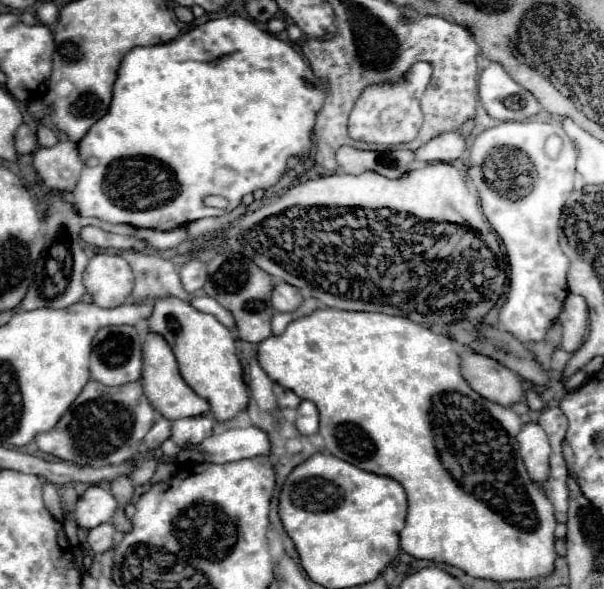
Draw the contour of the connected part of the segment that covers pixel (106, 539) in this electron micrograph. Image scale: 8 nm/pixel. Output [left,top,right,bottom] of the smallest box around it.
[88,522,114,552]

